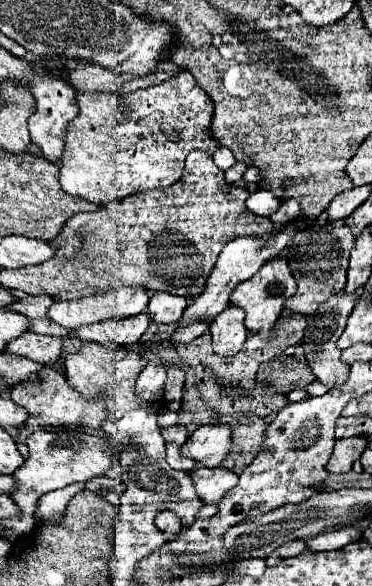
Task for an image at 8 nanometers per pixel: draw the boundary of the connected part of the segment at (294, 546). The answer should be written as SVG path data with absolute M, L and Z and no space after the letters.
M291 540L291 542L285 542L281 548L277 548L275 552L271 552L271 556L269 556L265 562L267 562L267 566L275 566L275 564L279 564L279 562L285 560L285 558L299 556L305 548L307 548L307 546L305 546L303 540Z

